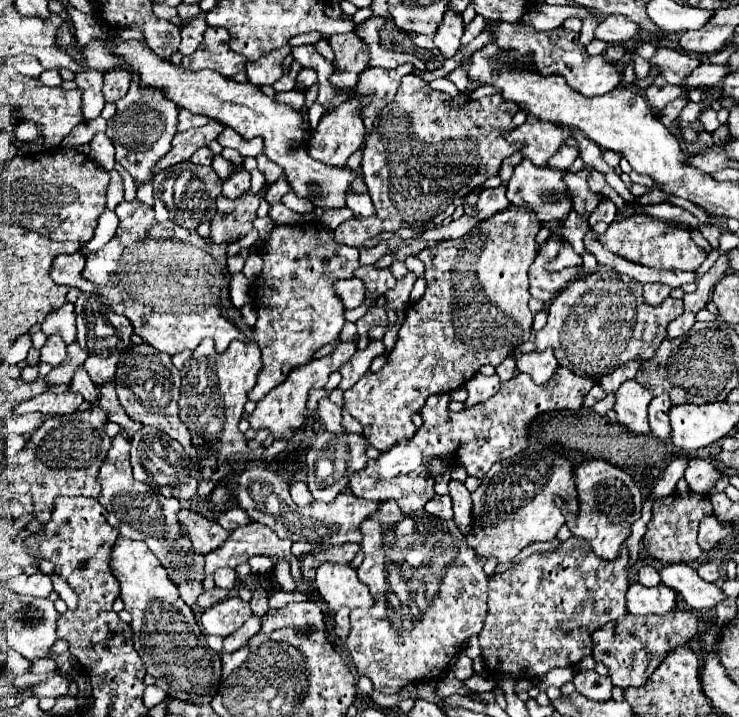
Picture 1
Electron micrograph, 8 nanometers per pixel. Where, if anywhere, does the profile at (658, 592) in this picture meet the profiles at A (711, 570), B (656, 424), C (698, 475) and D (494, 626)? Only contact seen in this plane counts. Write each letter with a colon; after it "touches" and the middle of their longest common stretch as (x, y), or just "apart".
A: apart
B: apart
C: apart
D: touches (625, 597)

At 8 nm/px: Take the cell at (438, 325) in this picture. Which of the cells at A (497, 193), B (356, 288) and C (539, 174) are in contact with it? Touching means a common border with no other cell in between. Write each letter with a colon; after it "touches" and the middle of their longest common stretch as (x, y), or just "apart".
A: touches (494, 214)
B: apart
C: touches (528, 209)

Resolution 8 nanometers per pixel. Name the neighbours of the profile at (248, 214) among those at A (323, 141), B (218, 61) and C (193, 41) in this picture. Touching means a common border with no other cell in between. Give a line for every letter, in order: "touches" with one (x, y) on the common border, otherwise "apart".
A: apart
B: apart
C: apart

